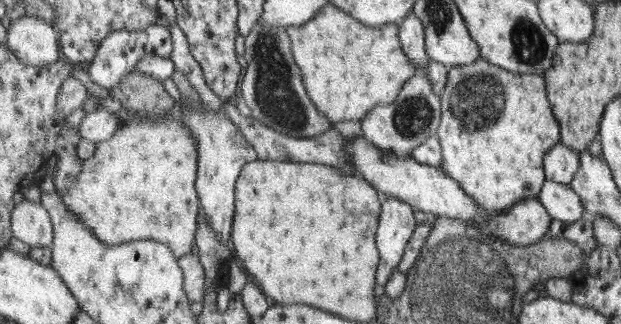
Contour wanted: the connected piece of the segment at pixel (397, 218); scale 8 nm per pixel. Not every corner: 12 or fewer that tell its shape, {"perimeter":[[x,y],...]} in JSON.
{"perimeter":[[386,197],[376,230],[378,299],[416,230],[413,206]]}

